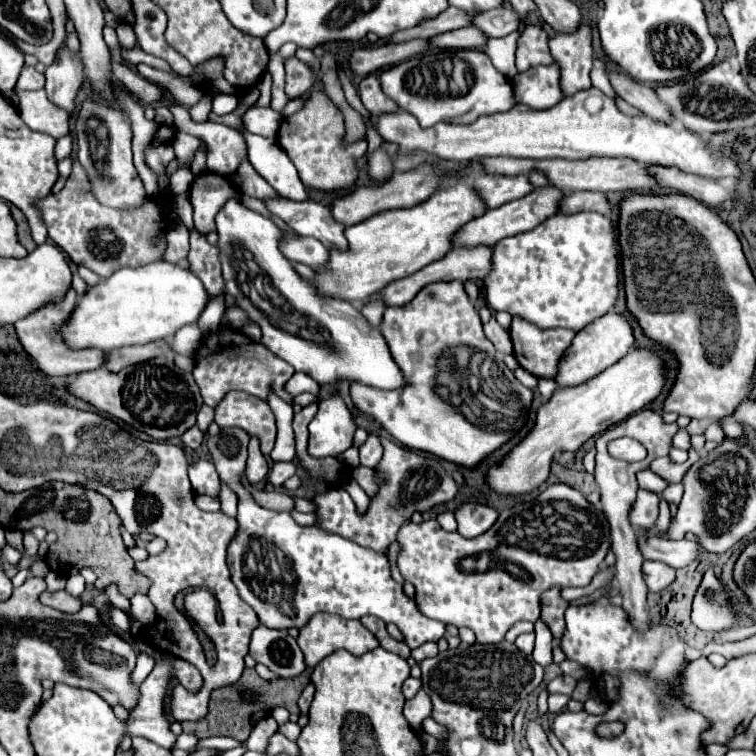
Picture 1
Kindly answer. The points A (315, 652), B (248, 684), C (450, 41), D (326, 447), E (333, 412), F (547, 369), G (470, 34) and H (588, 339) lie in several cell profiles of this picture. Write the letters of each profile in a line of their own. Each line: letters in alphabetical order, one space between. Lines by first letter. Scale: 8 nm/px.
A
B
C G
D E
F
H

